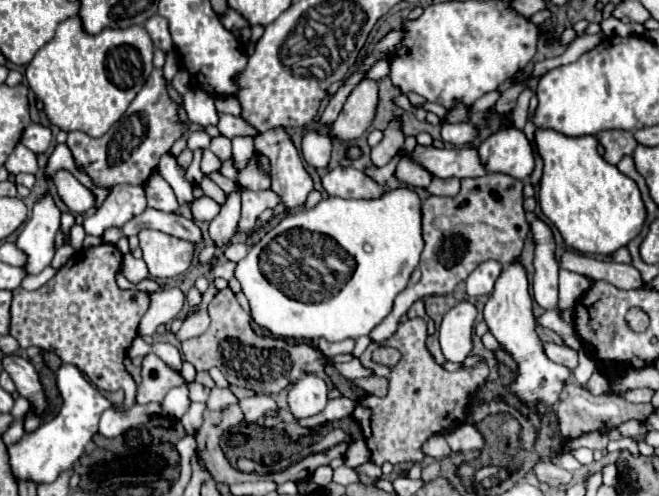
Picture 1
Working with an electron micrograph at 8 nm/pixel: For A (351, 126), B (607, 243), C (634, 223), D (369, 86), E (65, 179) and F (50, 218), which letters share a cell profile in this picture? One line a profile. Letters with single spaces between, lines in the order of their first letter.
A D
B C
E
F

